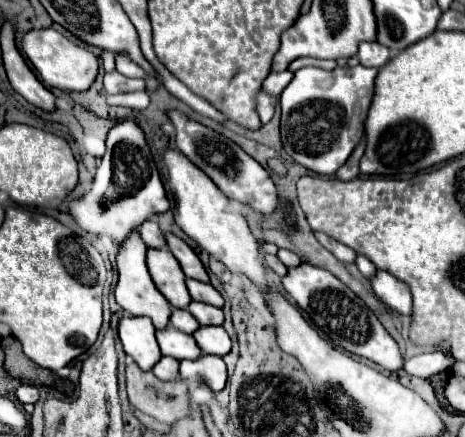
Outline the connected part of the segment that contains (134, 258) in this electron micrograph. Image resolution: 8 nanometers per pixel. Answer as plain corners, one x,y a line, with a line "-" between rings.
134,232
134,234
130,234
130,238
126,238
126,242
122,244
122,250
116,256
118,284
114,288
114,298
116,298
116,304
128,316
148,316
156,330
164,330
168,326
172,308
170,308
170,304
166,304
166,298
158,292
158,288
154,288
154,282
150,280
150,274
146,272
146,250
148,248
142,244
142,238
138,236
138,232

